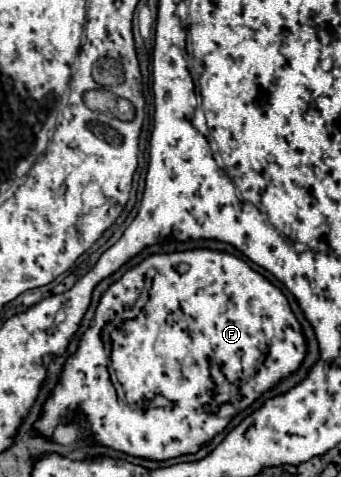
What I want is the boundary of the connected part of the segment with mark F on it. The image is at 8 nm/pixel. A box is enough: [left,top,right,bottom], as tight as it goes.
[35,249,305,461]

